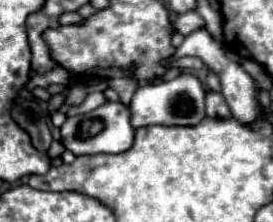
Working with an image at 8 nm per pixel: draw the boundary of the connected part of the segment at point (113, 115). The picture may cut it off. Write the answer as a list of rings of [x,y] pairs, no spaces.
[[[110,100],[88,114],[78,114],[78,116],[66,118],[60,132],[62,132],[64,148],[74,152],[76,156],[82,156],[82,154],[122,154],[134,142],[134,128],[130,124],[130,108],[122,102],[110,102]]]

